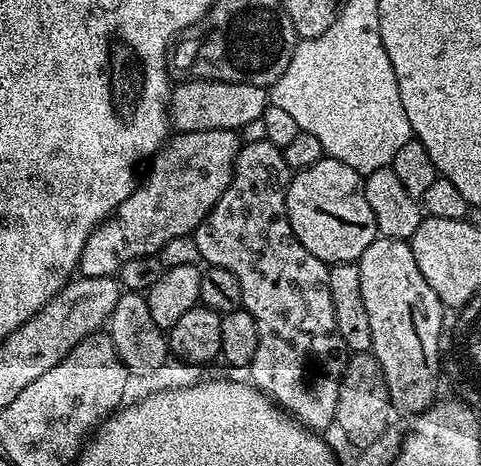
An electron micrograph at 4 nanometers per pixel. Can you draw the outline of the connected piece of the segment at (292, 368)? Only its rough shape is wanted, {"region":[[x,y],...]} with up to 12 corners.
{"region":[[243,145],[196,227],[256,319],[251,383],[332,428],[346,349],[329,265],[294,234],[294,175]]}

